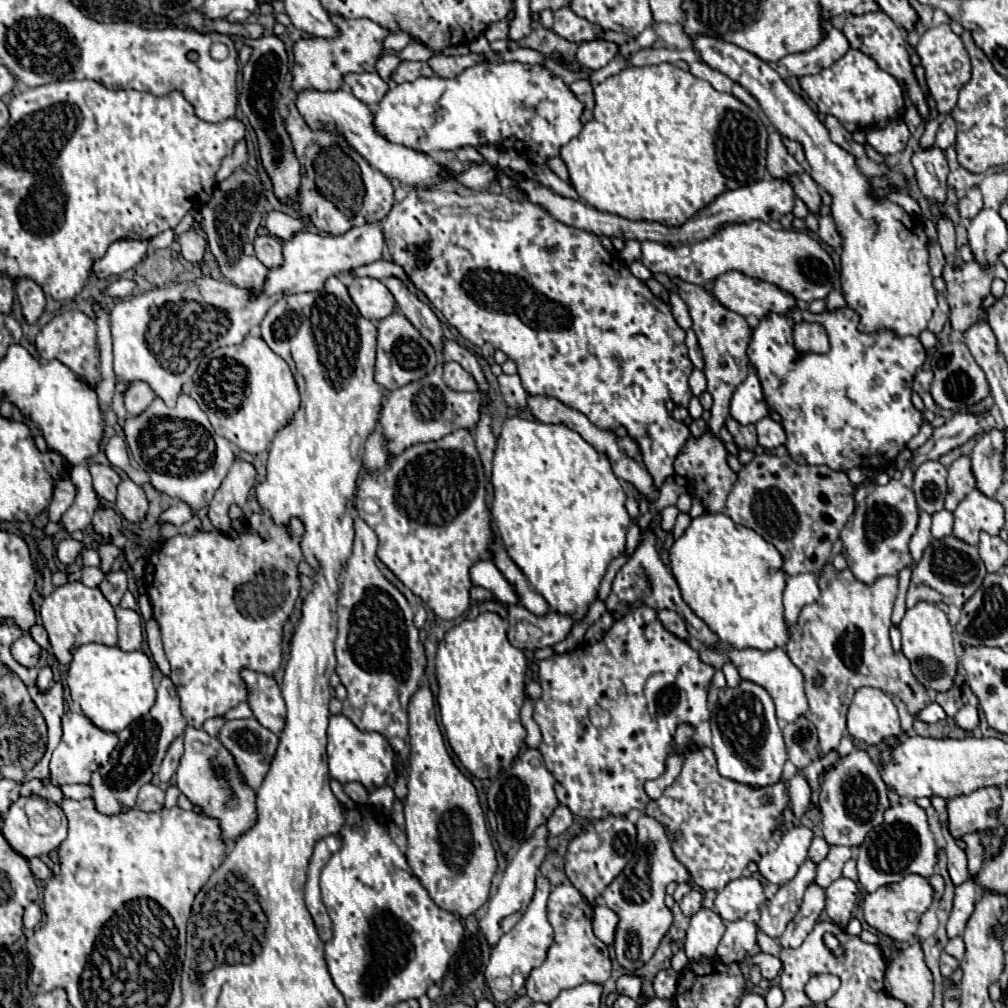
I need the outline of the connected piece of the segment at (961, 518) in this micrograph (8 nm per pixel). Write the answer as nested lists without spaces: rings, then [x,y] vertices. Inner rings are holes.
[[[973,489],[961,501],[959,507],[953,511],[953,515],[955,515],[953,535],[971,545],[979,543],[979,531],[999,535],[999,531],[1005,525],[1003,505],[993,497],[987,497],[979,489]]]

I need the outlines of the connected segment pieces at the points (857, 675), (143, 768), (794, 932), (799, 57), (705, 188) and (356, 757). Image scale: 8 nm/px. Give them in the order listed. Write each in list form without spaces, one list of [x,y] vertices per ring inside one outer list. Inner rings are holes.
[[[827,563],[819,575],[819,589],[821,589],[821,597],[815,603],[803,607],[797,627],[793,627],[789,633],[789,641],[787,641],[785,649],[787,649],[787,655],[793,661],[793,665],[803,673],[805,695],[809,701],[809,711],[805,713],[805,717],[817,727],[819,757],[825,757],[827,753],[831,753],[833,749],[839,747],[839,741],[845,735],[847,707],[859,687],[869,685],[869,687],[877,687],[877,689],[885,691],[887,695],[895,695],[897,699],[901,699],[905,703],[905,707],[911,715],[917,715],[919,711],[923,711],[931,703],[931,695],[929,695],[927,687],[911,673],[909,659],[901,651],[895,651],[891,647],[889,627],[891,627],[893,603],[897,597],[897,577],[883,577],[883,579],[877,579],[873,585],[865,585],[865,583],[859,583],[849,569],[837,573],[833,569],[833,565]],[[817,675],[825,677],[825,681],[821,685],[817,683]]]
[[[163,677],[157,685],[157,701],[151,707],[149,715],[153,723],[133,723],[119,733],[119,743],[111,753],[109,765],[99,767],[99,773],[93,773],[91,787],[93,787],[93,803],[95,809],[103,815],[121,815],[129,809],[137,807],[139,789],[159,773],[161,761],[177,735],[183,735],[187,729],[187,721],[179,707],[179,695],[175,685],[169,677]]]
[[[811,885],[805,891],[803,903],[801,903],[797,915],[787,925],[785,933],[779,937],[781,947],[792,949],[799,947],[805,941],[805,937],[813,931],[823,909],[825,909],[825,891],[819,885]]]
[[[829,27],[823,43],[819,43],[817,47],[805,53],[785,55],[783,59],[779,59],[779,65],[787,67],[791,77],[805,77],[805,75],[819,73],[825,67],[831,67],[847,53],[847,49],[849,49],[847,37],[839,29]]]
[[[659,63],[659,65],[647,65],[647,67],[627,67],[621,73],[611,75],[603,83],[595,85],[595,101],[597,101],[595,119],[583,125],[583,131],[577,135],[577,141],[571,139],[563,147],[561,159],[565,161],[569,169],[573,187],[579,193],[579,197],[591,207],[595,207],[597,211],[607,211],[607,213],[613,213],[613,215],[619,215],[631,221],[655,221],[655,223],[663,223],[665,227],[681,227],[683,223],[693,219],[699,211],[703,211],[707,205],[711,205],[723,191],[739,189],[749,183],[763,181],[767,175],[765,157],[767,157],[767,137],[769,135],[759,115],[753,109],[749,109],[745,103],[741,103],[737,97],[715,91],[707,81],[693,77],[689,71],[683,71],[671,63]]]
[[[331,715],[327,729],[327,757],[329,757],[329,775],[339,783],[357,781],[361,785],[385,785],[387,777],[395,769],[395,751],[389,745],[387,737],[379,733],[359,731],[345,715]]]

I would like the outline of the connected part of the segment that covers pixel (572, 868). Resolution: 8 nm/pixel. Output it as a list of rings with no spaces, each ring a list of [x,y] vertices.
[[[607,817],[601,821],[591,821],[571,843],[565,857],[565,871],[569,881],[583,893],[583,897],[593,905],[595,899],[607,889],[607,885],[623,871],[627,861],[633,857],[637,847],[637,831],[625,817]]]

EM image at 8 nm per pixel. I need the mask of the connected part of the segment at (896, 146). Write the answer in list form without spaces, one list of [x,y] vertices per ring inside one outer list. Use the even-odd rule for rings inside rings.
[[[893,119],[885,129],[879,127],[871,127],[865,131],[867,143],[881,155],[895,155],[899,151],[905,149],[911,133],[907,129],[907,125],[903,123],[903,119]]]

